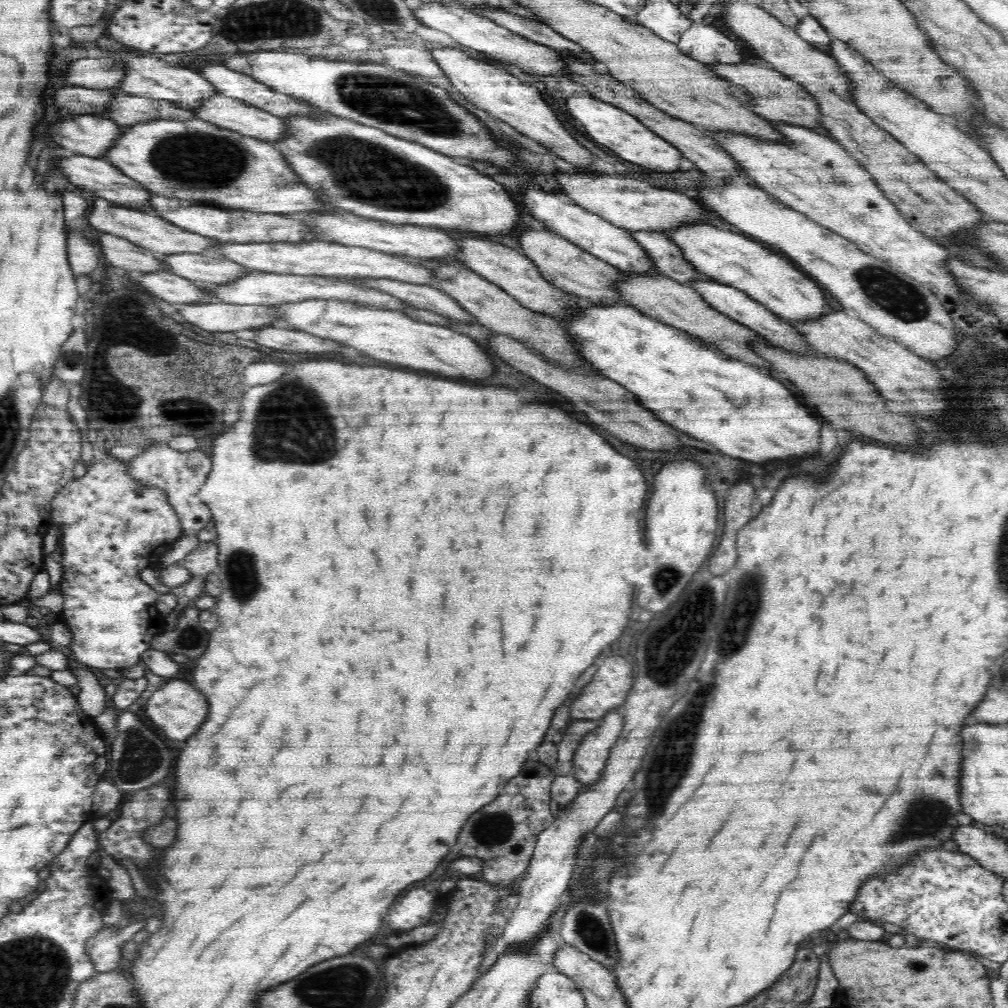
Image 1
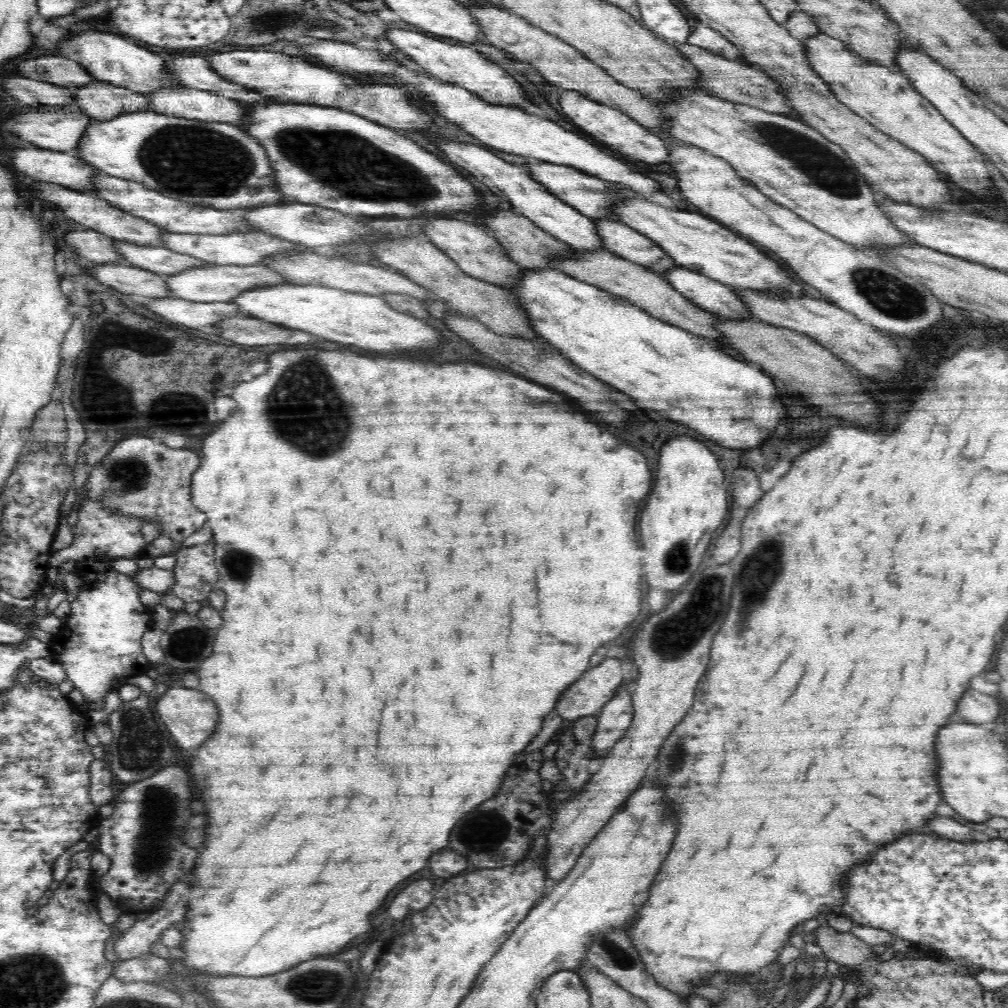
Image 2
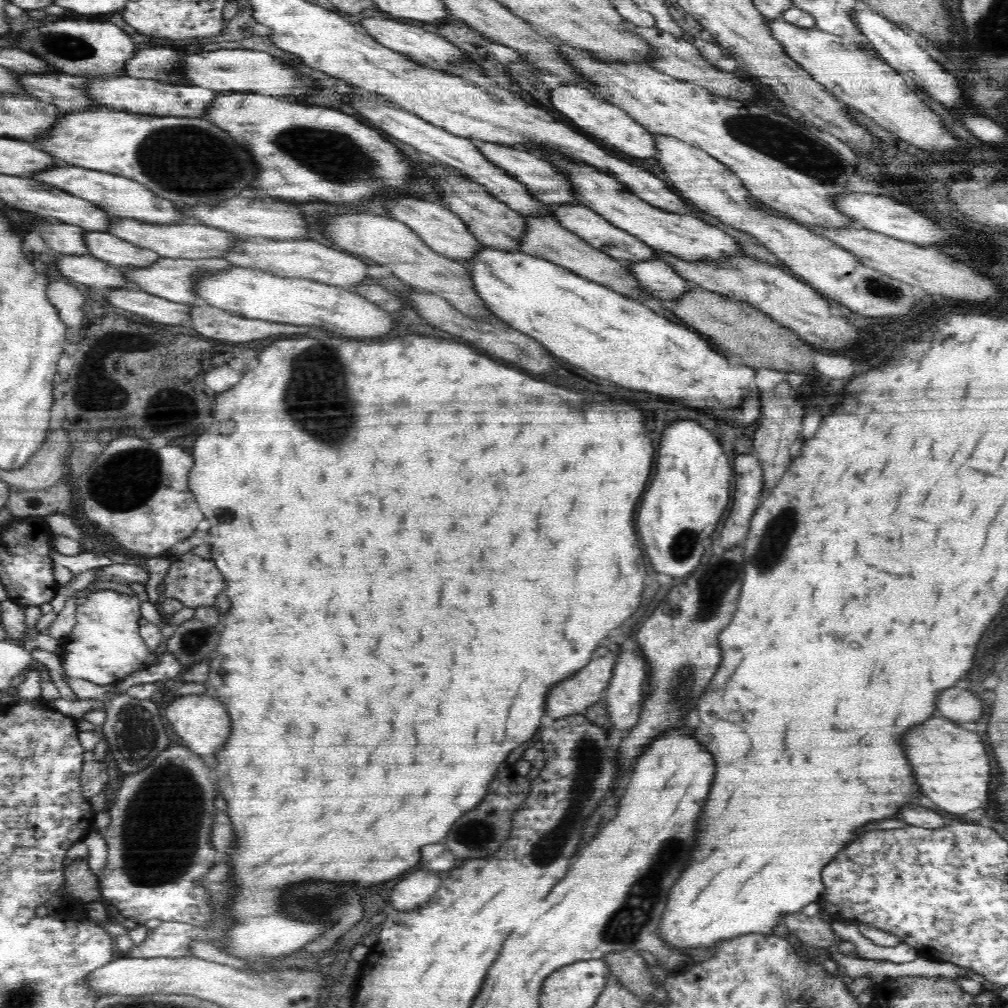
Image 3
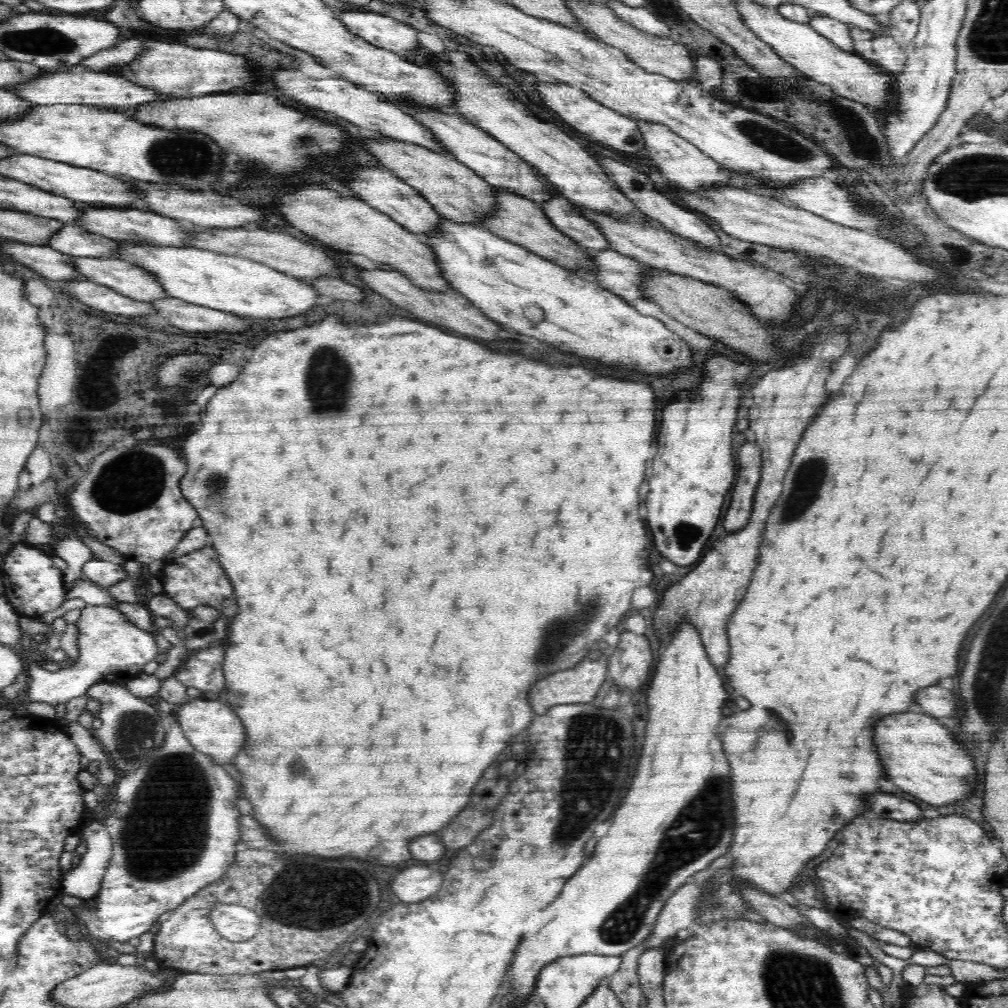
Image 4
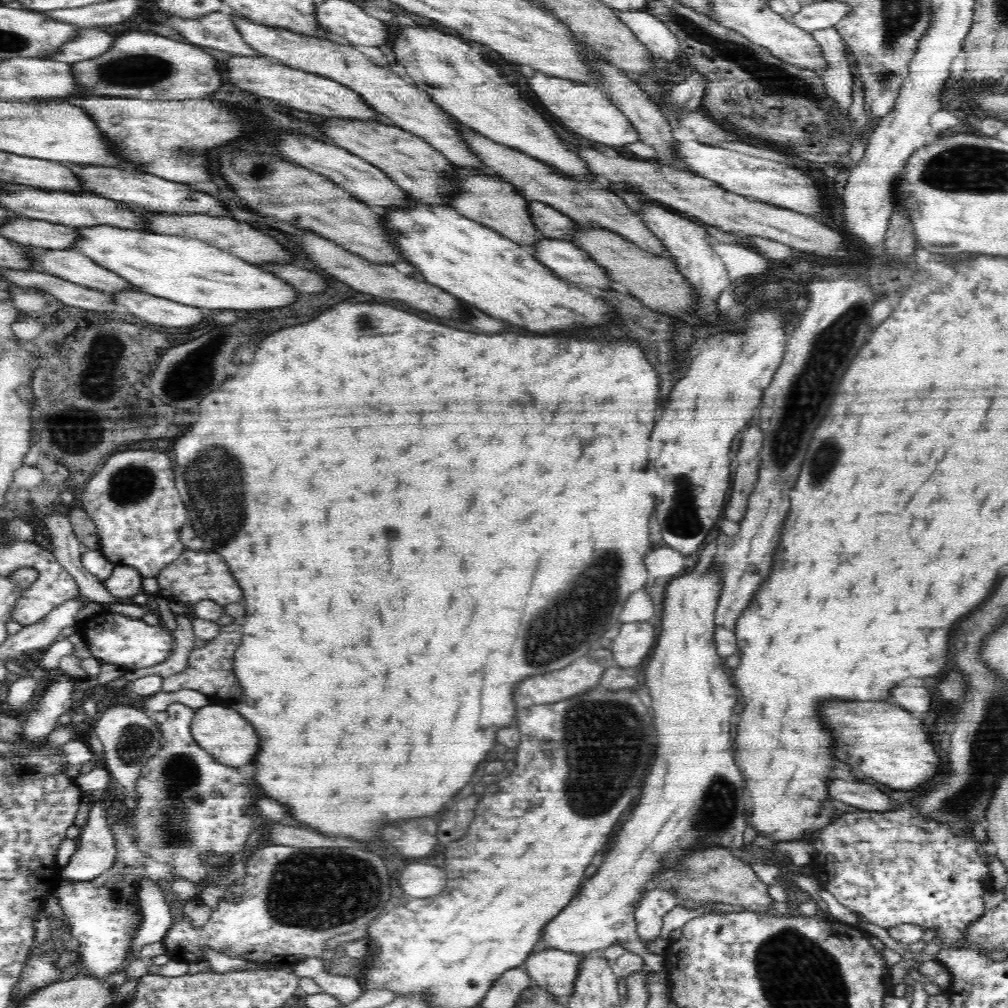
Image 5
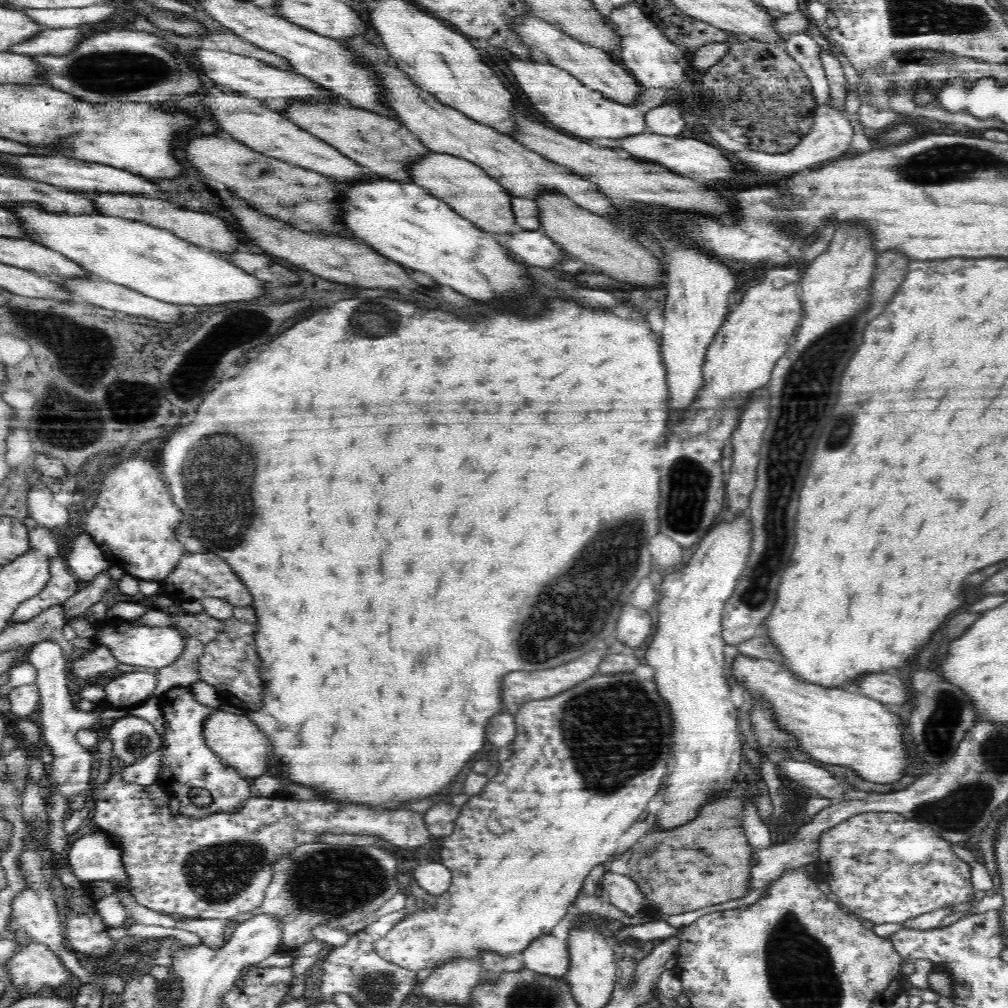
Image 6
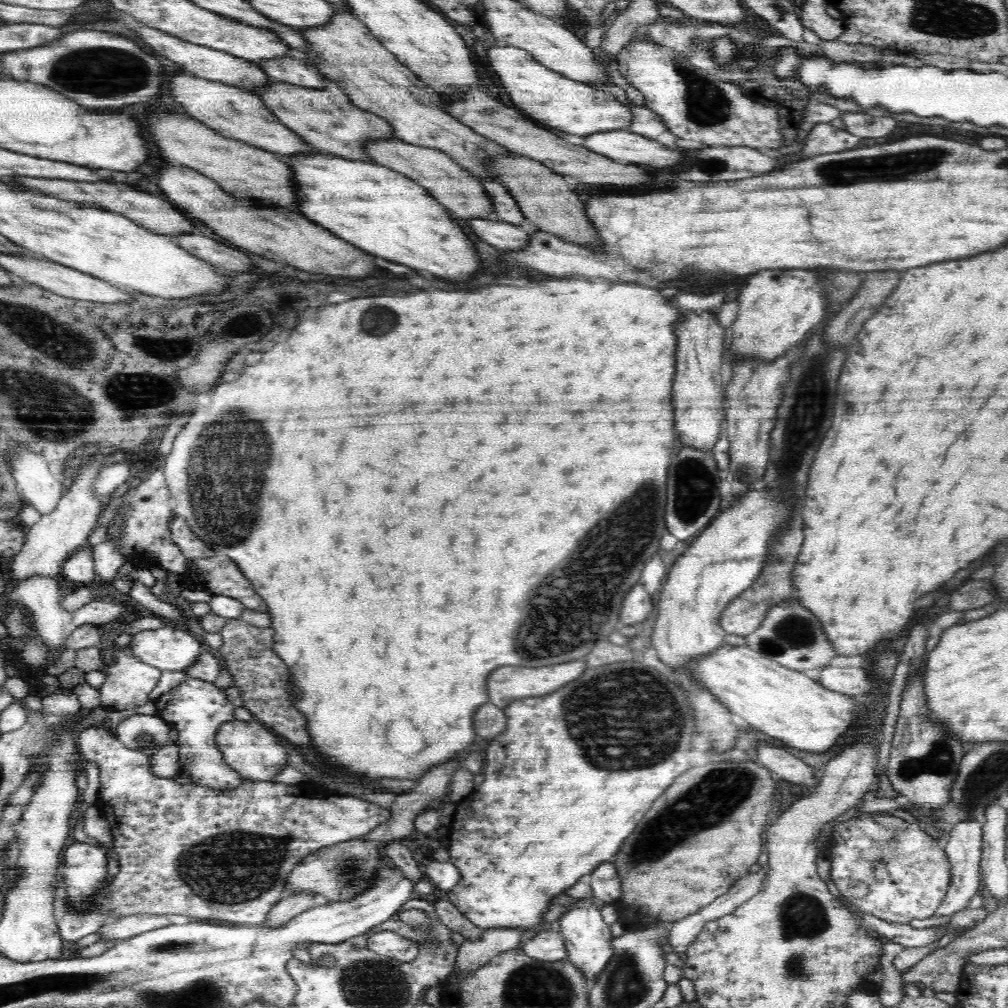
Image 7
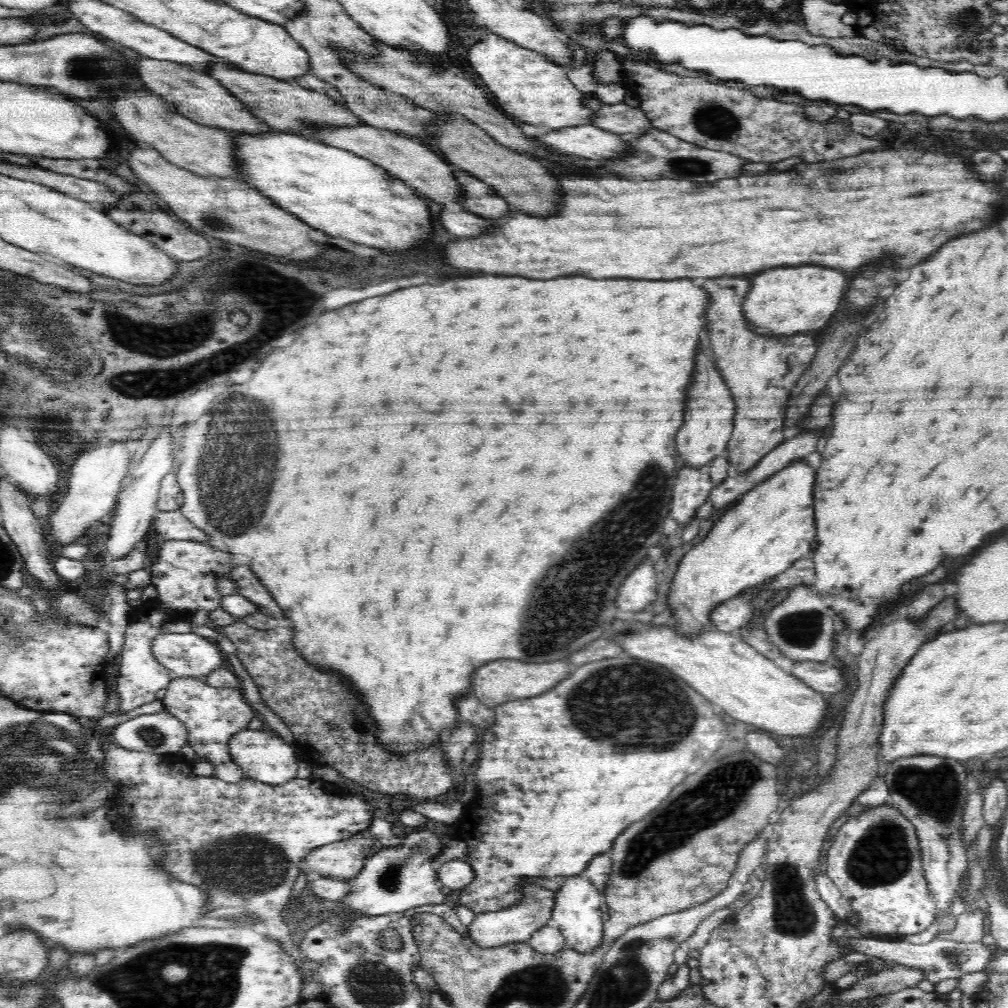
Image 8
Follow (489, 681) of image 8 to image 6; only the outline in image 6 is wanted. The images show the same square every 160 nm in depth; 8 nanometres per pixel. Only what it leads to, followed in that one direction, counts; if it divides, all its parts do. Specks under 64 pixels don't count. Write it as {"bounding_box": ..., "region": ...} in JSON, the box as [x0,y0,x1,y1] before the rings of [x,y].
{"bounding_box":[502,647,603,715],"region":[[[599,647],[592,650],[590,654],[580,656],[578,660],[572,660],[572,662],[568,662],[564,666],[555,666],[546,670],[508,673],[508,676],[504,676],[504,680],[502,680],[502,704],[504,704],[504,710],[513,715],[516,710],[528,701],[547,699],[572,688],[575,684],[594,676],[598,672],[598,663],[603,656],[602,647]]]}

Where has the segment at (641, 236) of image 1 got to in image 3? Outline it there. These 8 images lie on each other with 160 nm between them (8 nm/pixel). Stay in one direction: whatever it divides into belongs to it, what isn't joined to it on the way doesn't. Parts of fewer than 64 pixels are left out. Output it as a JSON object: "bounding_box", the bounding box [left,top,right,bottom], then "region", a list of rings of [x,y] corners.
{"bounding_box":[551,203,656,262],"region":[[[551,203],[551,209],[554,219],[566,230],[577,234],[582,240],[585,240],[590,246],[596,250],[615,258],[622,262],[636,262],[653,259],[655,257],[656,249],[648,246],[645,242],[638,240],[635,236],[628,234],[625,230],[614,226],[608,222],[603,216],[597,212],[590,210],[590,208],[581,205],[580,203]]]}

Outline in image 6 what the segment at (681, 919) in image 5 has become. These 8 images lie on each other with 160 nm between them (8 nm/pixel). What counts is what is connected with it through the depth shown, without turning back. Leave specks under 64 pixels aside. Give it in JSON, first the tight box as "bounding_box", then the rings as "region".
{"bounding_box":[570,896,666,925],"region":[[[578,896],[575,902],[571,904],[570,914],[597,914],[598,916],[607,917],[608,919],[618,919],[624,925],[640,925],[654,920],[664,920],[666,916],[658,916],[658,918],[649,917],[644,912],[636,915],[628,915],[623,910],[616,908],[606,896]]]}

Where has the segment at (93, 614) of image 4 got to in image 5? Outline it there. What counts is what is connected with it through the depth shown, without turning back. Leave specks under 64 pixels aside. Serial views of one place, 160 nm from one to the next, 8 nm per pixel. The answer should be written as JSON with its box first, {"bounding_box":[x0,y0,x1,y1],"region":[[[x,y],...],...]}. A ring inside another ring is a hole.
{"bounding_box":[23,611,174,744],"region":[[[104,611],[84,620],[78,626],[84,642],[98,662],[116,664],[121,670],[148,668],[163,663],[174,649],[174,637],[163,627],[150,626],[142,619]],[[44,673],[43,693],[29,716],[23,722],[24,741],[29,744],[44,744],[48,734],[58,725],[58,718],[69,713],[76,681],[58,673]]]}

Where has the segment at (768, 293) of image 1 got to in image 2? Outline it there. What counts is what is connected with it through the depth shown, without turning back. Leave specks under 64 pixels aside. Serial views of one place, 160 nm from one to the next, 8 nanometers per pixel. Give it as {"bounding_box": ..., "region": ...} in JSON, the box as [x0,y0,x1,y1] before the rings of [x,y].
{"bounding_box":[613,197,806,295],"region":[[[626,197],[613,204],[613,218],[641,232],[653,240],[673,262],[685,269],[703,274],[714,281],[734,289],[780,293],[780,295],[806,295],[804,288],[796,286],[790,276],[780,270],[778,262],[764,255],[756,246],[734,235],[728,226],[702,215],[700,212],[670,209],[647,199]]]}

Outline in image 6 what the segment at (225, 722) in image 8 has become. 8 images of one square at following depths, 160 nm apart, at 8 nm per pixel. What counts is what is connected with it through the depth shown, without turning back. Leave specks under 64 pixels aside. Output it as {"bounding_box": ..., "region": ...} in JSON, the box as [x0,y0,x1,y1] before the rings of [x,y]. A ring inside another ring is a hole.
{"bounding_box":[156,685,251,818],"region":[[[190,685],[173,686],[170,690],[157,695],[160,710],[168,722],[169,729],[163,730],[164,756],[160,774],[156,778],[156,784],[164,788],[169,796],[176,796],[180,803],[179,812],[186,817],[202,818],[214,813],[232,812],[245,804],[251,796],[251,783],[246,777],[234,768],[225,765],[218,755],[207,746],[204,739],[204,722],[217,708],[206,706],[196,700]],[[204,788],[212,797],[208,806],[200,808],[192,802],[190,790]]]}

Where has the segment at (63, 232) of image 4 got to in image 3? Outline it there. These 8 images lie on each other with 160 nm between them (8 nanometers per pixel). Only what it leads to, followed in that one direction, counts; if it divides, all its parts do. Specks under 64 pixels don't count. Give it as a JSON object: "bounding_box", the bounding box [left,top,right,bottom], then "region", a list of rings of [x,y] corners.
{"bounding_box":[83,231,162,267],"region":[[[84,231],[83,239],[88,255],[118,267],[147,267],[162,257],[104,231]]]}

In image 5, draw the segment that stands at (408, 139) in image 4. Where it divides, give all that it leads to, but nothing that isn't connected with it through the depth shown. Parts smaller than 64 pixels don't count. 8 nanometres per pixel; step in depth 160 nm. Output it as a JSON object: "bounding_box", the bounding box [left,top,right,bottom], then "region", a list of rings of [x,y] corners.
{"bounding_box":[226,55,383,121],"region":[[[234,55],[228,58],[226,62],[226,80],[234,84],[240,90],[290,104],[292,108],[312,112],[327,118],[338,119],[360,119],[370,121],[380,121],[383,116],[372,110],[359,95],[350,88],[346,88],[340,82],[324,78],[300,69],[290,68],[282,64],[268,64],[268,58],[255,55],[246,57],[243,55]]]}

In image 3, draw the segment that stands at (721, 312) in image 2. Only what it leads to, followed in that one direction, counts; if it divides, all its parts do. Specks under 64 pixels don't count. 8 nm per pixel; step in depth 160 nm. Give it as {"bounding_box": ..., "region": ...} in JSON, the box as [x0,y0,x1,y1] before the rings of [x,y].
{"bounding_box":[626,260,695,301],"region":[[[661,260],[632,261],[626,262],[626,265],[629,265],[629,271],[641,290],[645,290],[653,298],[662,301],[677,300],[683,292],[695,288],[684,280],[684,276],[680,276],[669,264]]]}

